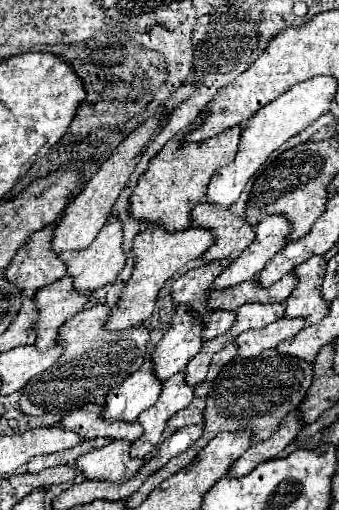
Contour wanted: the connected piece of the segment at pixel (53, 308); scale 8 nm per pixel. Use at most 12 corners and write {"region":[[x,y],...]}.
{"region":[[68,276],[34,292],[36,348],[46,352],[58,328],[90,294]]}

